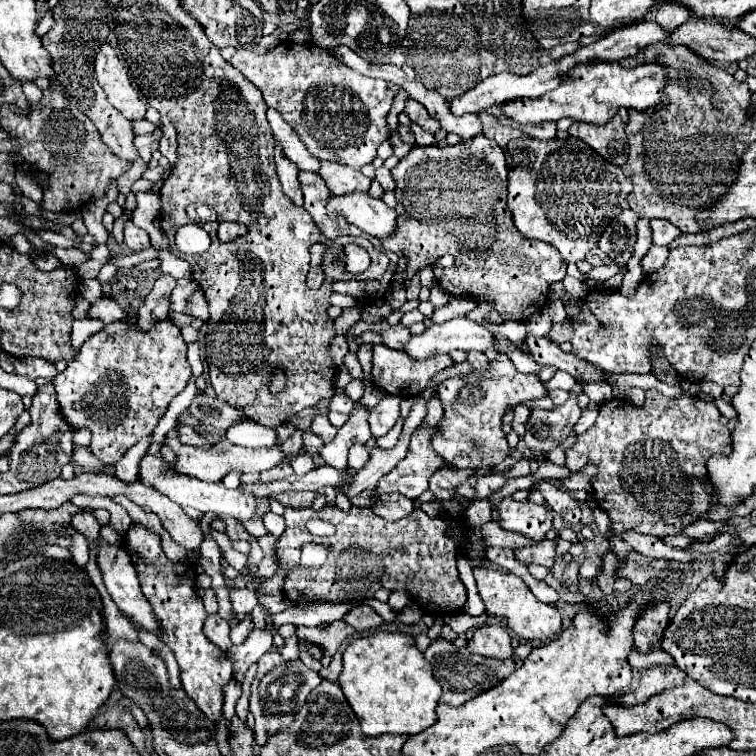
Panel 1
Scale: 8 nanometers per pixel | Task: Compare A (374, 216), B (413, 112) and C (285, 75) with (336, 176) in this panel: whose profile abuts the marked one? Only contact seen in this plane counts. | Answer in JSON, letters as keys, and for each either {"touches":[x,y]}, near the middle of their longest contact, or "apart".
{"A":{"touches":[349,193]},"B":"apart","C":{"touches":[341,164]}}

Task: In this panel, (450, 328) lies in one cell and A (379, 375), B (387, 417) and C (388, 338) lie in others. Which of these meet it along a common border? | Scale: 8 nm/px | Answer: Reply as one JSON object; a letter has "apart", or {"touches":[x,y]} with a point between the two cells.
{"A":{"touches":[426,358]},"B":"apart","C":{"touches":[406,342]}}

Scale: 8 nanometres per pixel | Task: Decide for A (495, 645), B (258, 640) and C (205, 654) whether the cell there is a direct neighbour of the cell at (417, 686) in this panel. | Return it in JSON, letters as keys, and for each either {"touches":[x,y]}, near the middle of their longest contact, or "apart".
{"A":"apart","B":"apart","C":"apart"}

